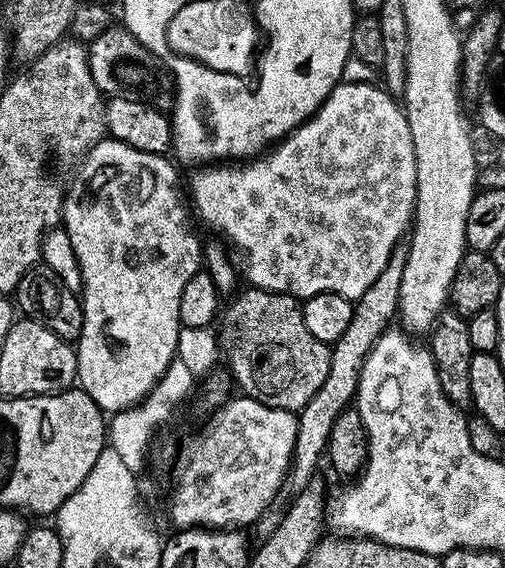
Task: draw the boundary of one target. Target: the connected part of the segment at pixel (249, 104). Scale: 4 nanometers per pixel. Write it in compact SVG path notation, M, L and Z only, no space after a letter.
M177 59L177 61L169 61L169 65L166 67L169 74L175 78L175 87L179 90L175 95L175 99L173 95L173 107L175 103L175 112L170 112L169 115L173 132L173 151L176 151L187 163L199 163L195 165L211 165L216 161L247 161L252 157L258 156L260 152L264 150L265 145L271 145L276 141L282 140L284 137L290 135L296 127L300 127L306 119L310 119L311 116L315 114L315 110L325 101L325 97L329 97L331 91L328 89L327 85L333 85L331 81L341 81L340 79L333 79L333 77L336 77L333 73L331 73L331 75L329 75L329 73L325 75L325 73L295 71L295 67L289 67L289 65L287 65L287 67L279 67L277 61L271 59L271 61L265 63L265 75L263 75L263 87L261 87L261 85L257 85L255 81L251 81L251 67L249 67L245 73L237 73L235 77L219 77L219 75L215 75L215 71L213 71L211 67L197 67L195 63L199 63L199 59L187 59L187 61L179 61L179 59Z

